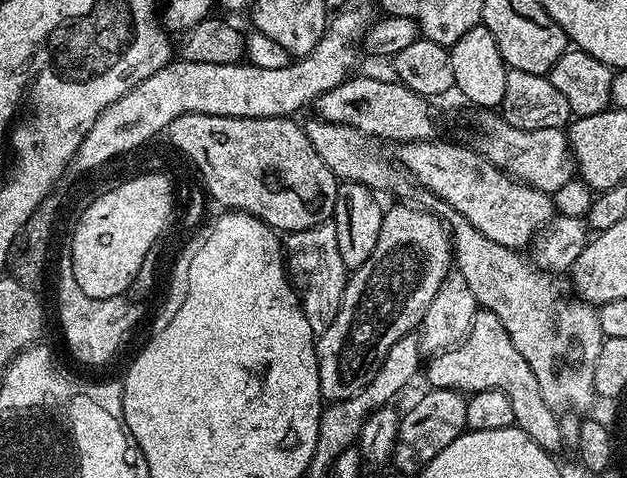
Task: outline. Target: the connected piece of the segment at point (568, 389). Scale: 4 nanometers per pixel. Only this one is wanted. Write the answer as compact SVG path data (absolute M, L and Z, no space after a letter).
M313 120L304 125L308 139L312 147L316 147L316 155L328 163L339 182L360 183L375 191L387 189L398 196L395 198L408 199L409 204L426 209L446 224L454 243L457 273L464 275L479 306L492 311L492 315L504 323L508 339L512 339L516 351L520 351L528 367L532 367L532 375L536 375L540 395L544 395L548 407L563 415L586 409L596 401L594 372L604 338L595 306L571 292L561 276L539 269L519 250L492 243L488 235L480 235L480 231L476 231L476 227L472 227L456 207L448 207L444 199L415 183L397 160L390 161L389 155L382 150L385 148L375 138L338 121Z

